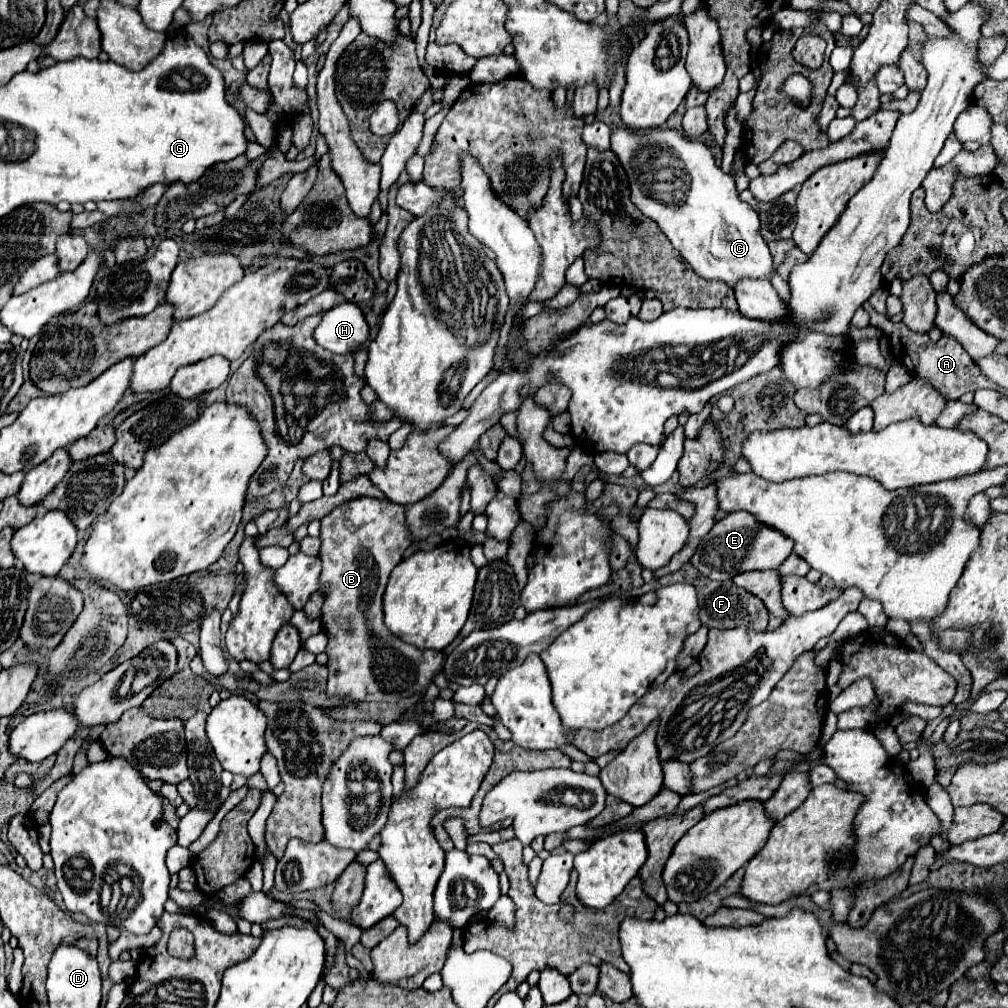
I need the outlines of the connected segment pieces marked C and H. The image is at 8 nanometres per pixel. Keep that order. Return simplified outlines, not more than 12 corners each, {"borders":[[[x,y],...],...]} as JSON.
{"borders":[[[611,133],[631,201],[697,275],[771,279],[759,215],[703,143]],[[357,303],[329,309],[315,341],[331,353],[353,353],[369,339]]]}

